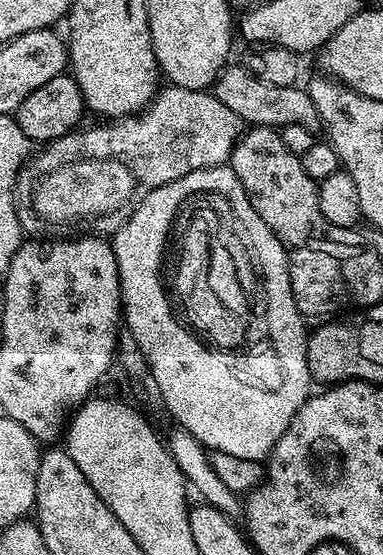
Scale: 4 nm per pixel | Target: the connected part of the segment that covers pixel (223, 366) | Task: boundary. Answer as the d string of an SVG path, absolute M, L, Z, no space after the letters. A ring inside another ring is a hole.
M168 181L168 185L160 185L160 189L152 189L148 197L128 217L128 221L119 231L112 236L114 256L118 262L118 276L122 286L122 313L124 327L132 333L136 345L143 351L152 377L159 386L160 396L163 398L163 408L170 410L171 415L179 422L183 430L200 440L202 446L217 454L240 457L241 459L265 460L270 450L280 441L284 429L292 421L294 414L305 405L311 394L312 380L308 369L308 357L306 356L306 340L308 337L296 337L296 341L282 343L284 349L284 366L280 381L272 385L272 391L262 391L254 387L254 369L246 367L246 355L252 359L252 363L264 353L266 345L270 343L271 309L268 305L269 294L266 288L266 279L260 268L255 263L253 255L241 245L233 248L236 263L237 276L240 285L246 291L252 308L252 320L254 324L247 326L244 331L242 347L233 353L203 351L197 345L193 332L179 325L176 316L170 312L170 303L166 300L166 291L162 288L162 250L166 247L166 238L170 235L170 226L179 218L180 213L174 210L174 181Z

